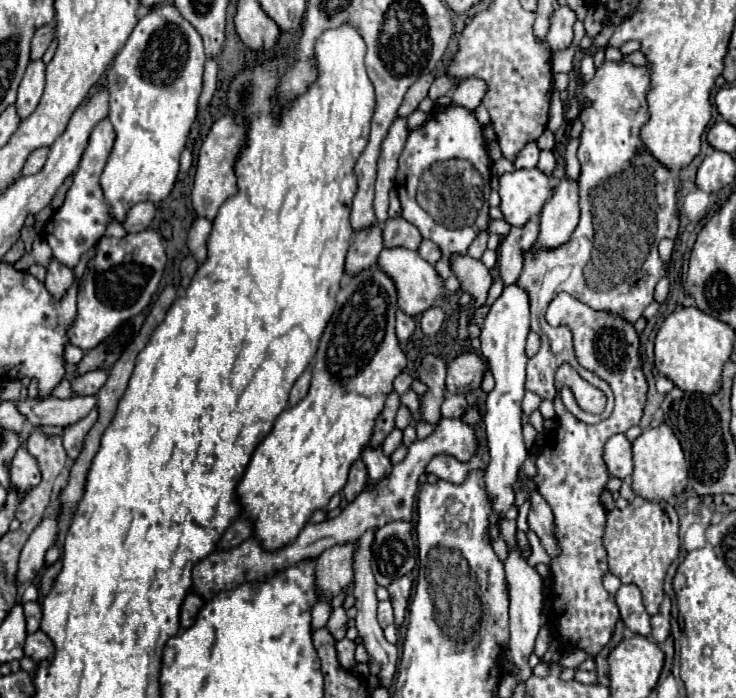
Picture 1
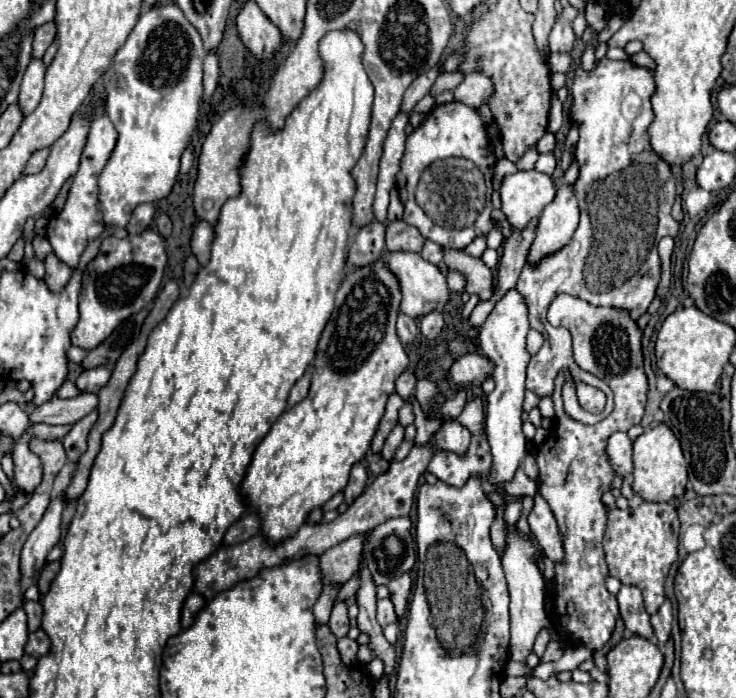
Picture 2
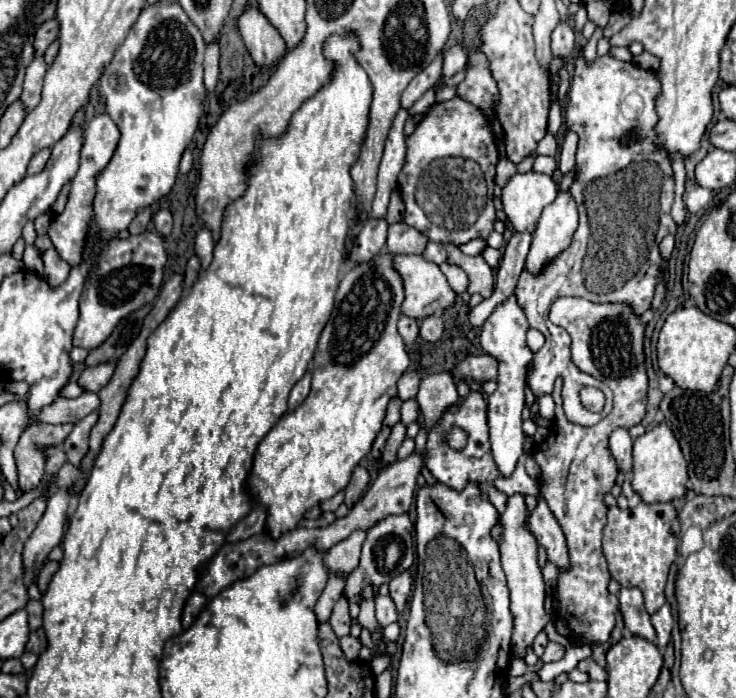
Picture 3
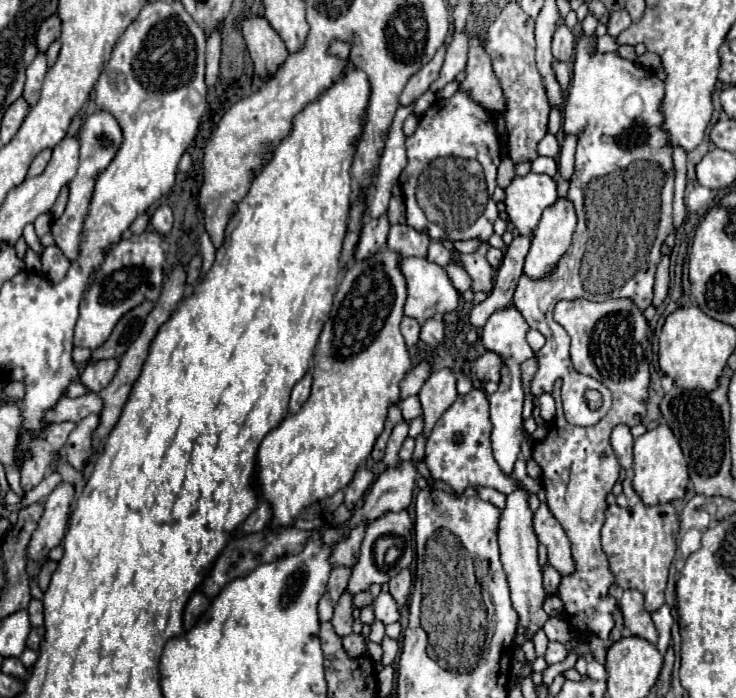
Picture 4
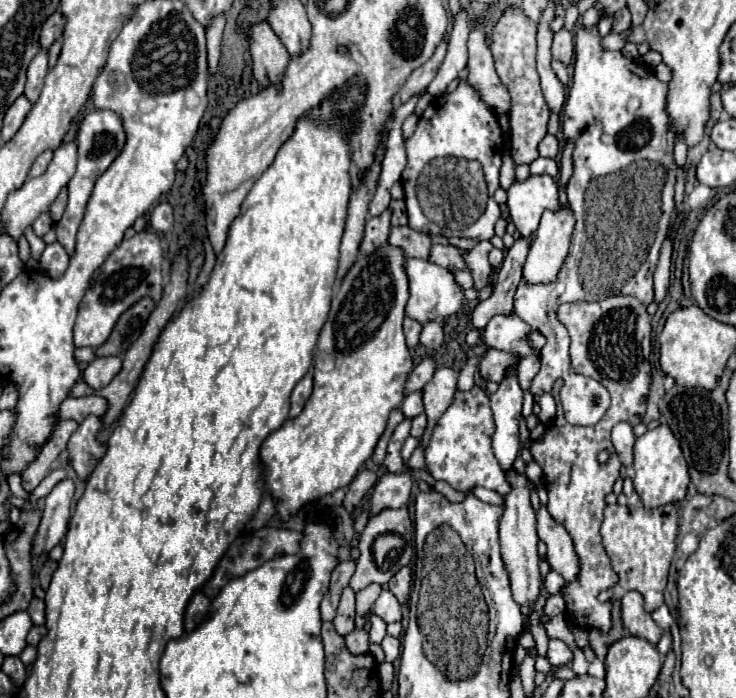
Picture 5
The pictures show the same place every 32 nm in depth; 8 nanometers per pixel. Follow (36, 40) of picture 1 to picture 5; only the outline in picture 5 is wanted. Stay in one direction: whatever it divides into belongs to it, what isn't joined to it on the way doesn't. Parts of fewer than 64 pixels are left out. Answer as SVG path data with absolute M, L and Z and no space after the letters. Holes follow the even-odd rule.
M54 12L44 24L42 24L42 30L40 30L40 46L44 50L50 48L50 44L54 40L58 40L62 36L62 30L64 30L64 16L60 12Z

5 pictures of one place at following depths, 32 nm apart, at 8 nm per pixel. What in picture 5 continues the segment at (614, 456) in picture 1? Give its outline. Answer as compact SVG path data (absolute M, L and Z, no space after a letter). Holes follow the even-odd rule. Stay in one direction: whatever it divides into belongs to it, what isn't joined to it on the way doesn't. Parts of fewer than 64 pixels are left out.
M616 424L612 430L612 444L622 462L622 466L632 466L632 446L634 446L634 432L630 424Z

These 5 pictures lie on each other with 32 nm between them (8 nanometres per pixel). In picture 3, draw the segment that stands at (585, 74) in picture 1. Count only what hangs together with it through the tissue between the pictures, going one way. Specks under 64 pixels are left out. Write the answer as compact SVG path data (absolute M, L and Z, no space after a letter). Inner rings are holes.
M596 28L592 37L587 41L584 46L584 56L587 62L592 62L597 57L597 43L598 40L603 36L603 29Z

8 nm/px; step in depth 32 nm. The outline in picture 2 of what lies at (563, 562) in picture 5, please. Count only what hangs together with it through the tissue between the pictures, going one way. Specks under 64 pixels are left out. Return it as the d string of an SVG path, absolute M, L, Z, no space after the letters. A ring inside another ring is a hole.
M540 494L534 496L534 508L528 516L528 524L546 556L554 562L560 560L560 556L564 556L564 548L560 548L560 532L556 532L556 518L552 516L552 510Z

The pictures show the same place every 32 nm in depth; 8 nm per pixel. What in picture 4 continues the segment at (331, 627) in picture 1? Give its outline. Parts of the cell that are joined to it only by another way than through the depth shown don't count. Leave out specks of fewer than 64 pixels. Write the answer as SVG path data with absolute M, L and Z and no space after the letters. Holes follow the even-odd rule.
M348 592L342 594L342 598L338 600L336 608L334 608L334 616L332 616L332 626L334 626L334 632L338 636L346 636L352 632L352 598L348 596Z

